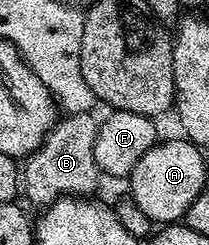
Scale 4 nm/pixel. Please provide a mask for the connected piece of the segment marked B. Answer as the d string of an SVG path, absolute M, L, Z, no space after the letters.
M86 110L80 114L67 114L60 119L48 134L42 146L26 159L21 170L21 186L25 198L36 202L39 208L46 208L56 198L64 196L91 196L96 192L101 171L93 156L93 144L101 121L98 113Z

